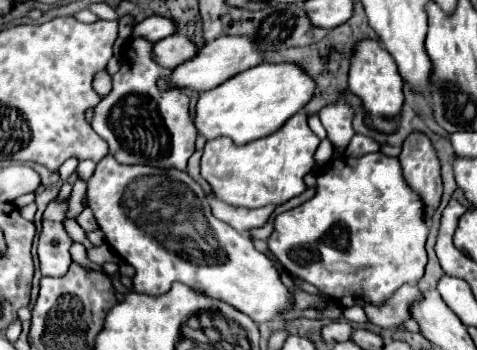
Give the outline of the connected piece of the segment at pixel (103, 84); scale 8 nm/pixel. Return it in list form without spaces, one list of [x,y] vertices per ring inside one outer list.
[[[106,70],[100,72],[100,74],[96,76],[96,80],[94,80],[94,88],[98,88],[98,92],[102,92],[102,96],[106,96],[106,94],[110,92],[112,82],[110,82],[110,74],[108,74]]]

